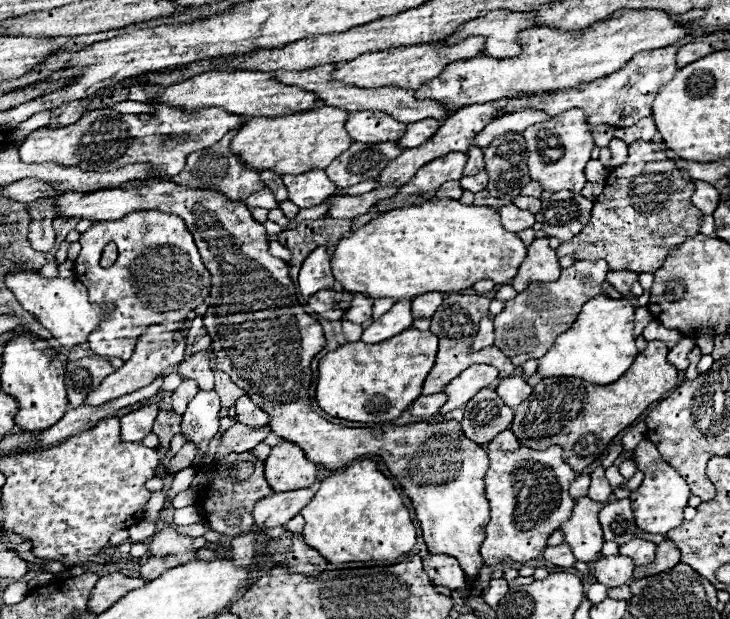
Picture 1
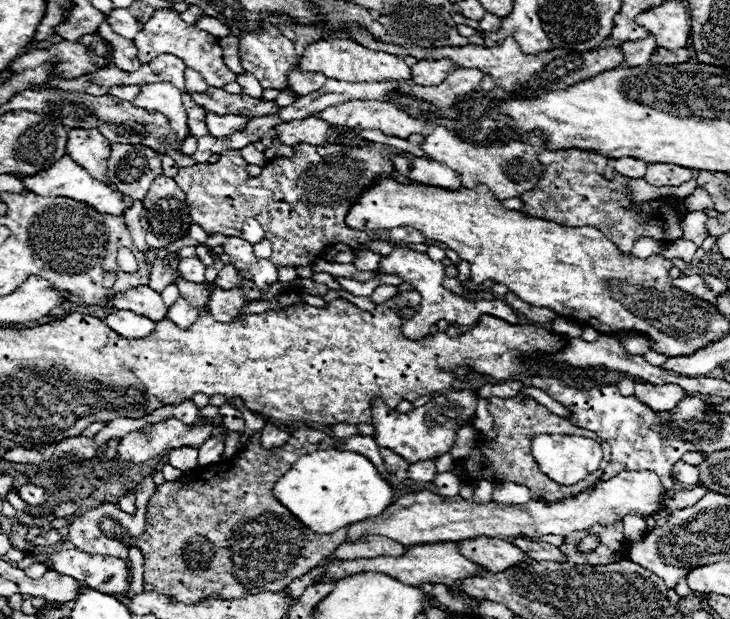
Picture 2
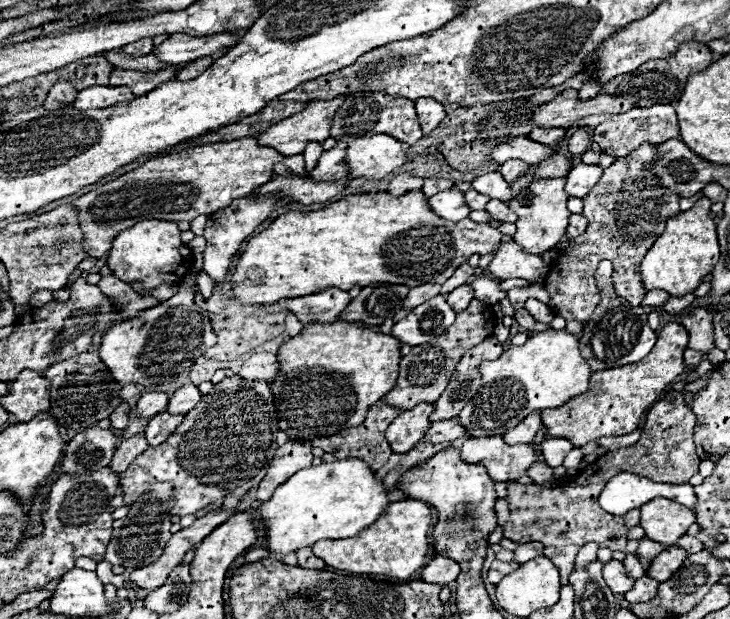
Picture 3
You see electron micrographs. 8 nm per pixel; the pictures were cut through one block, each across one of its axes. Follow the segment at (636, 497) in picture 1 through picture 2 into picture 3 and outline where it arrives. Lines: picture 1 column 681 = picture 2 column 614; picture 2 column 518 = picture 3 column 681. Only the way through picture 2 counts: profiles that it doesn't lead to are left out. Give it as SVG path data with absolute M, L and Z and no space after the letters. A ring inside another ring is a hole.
M654 498L654 500L650 500L648 504L644 504L640 508L640 514L642 514L640 526L646 530L646 536L650 540L654 540L654 542L664 544L664 546L672 546L696 522L696 514L690 508L684 508L682 504L672 502L668 498Z

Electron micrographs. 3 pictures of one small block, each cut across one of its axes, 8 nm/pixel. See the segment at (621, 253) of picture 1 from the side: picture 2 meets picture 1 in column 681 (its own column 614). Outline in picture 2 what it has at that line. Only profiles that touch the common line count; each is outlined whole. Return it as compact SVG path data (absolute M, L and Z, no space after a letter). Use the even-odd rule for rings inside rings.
M540 146L538 160L544 166L542 180L538 180L538 188L524 192L522 214L544 218L558 222L562 226L592 226L598 228L604 236L618 244L618 250L624 256L632 254L632 246L638 238L652 238L674 242L682 238L682 220L688 214L684 210L684 198L674 200L672 196L662 196L658 200L634 202L628 194L630 178L614 174L612 180L604 178L604 170L608 166L606 156L598 152L582 152L576 148L566 150L548 150Z

